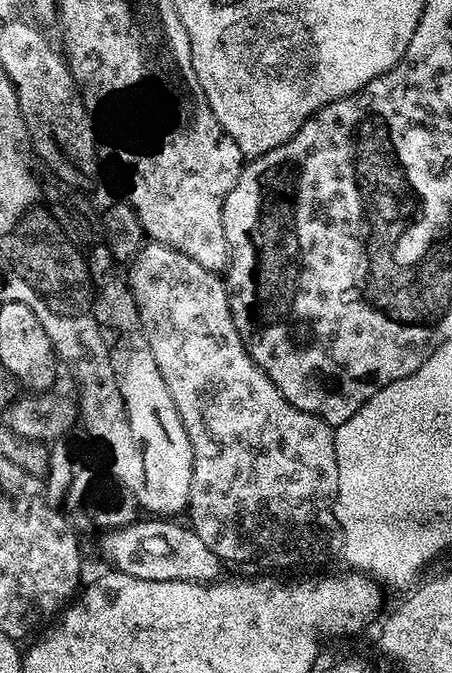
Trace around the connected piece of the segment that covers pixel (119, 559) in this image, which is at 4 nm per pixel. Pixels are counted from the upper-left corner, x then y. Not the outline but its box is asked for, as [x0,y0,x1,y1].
[100,518,222,582]

